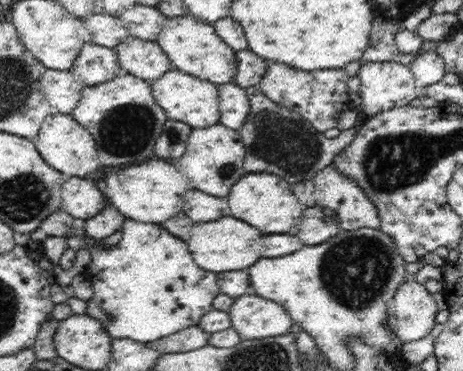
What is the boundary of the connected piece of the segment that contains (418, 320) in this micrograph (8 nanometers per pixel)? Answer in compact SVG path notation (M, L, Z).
M409 279L404 281L393 296L390 306L397 320L394 332L403 343L429 336L436 324L437 305L427 284Z

